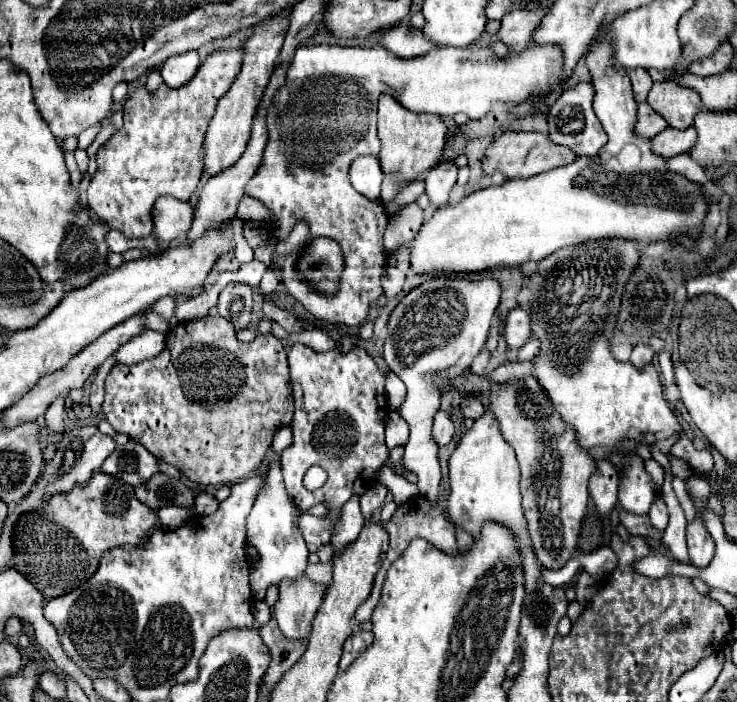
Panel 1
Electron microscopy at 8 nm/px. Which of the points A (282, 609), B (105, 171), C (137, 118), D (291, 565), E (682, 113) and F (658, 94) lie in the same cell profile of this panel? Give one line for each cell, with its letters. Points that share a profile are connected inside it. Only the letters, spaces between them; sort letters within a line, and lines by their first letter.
A
B C
D
E F

